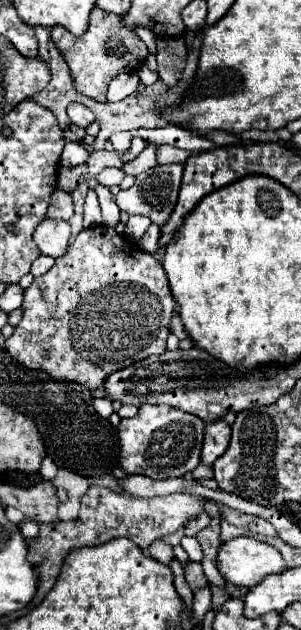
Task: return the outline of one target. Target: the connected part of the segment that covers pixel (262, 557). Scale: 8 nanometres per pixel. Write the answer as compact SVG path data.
M234 538L220 544L216 566L226 582L252 588L264 576L282 572L284 560L276 548L256 538Z

